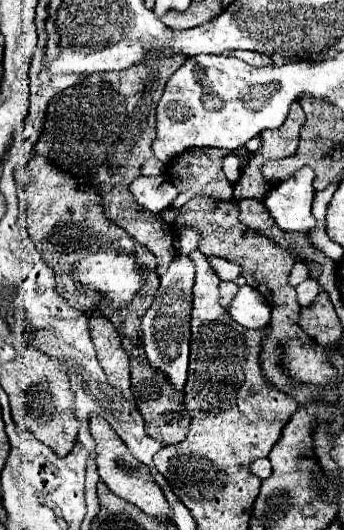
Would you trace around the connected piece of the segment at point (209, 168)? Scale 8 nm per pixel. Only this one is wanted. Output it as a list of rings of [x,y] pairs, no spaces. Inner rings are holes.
[[[192,149],[174,157],[164,173],[166,179],[170,179],[170,183],[178,189],[174,209],[186,205],[194,195],[210,195],[216,199],[232,201],[234,185],[226,181],[222,161],[224,157],[212,159],[206,149]]]

